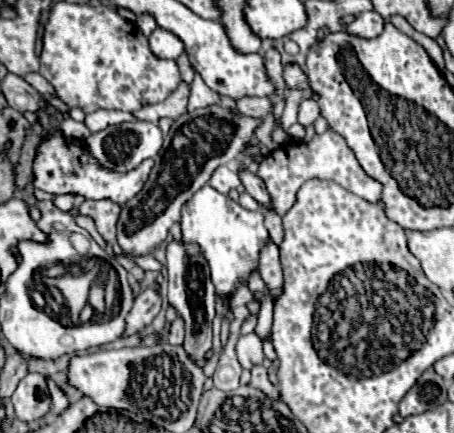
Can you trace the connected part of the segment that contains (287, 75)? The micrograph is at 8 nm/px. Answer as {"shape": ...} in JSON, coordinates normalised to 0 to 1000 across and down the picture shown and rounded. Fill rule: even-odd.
{"shape":[[[634,148],[634,152],[630,152],[623,180],[630,185],[630,194],[639,194],[639,199],[656,199],[656,203],[665,203],[665,208],[678,199],[674,176],[665,171],[665,162],[661,162],[652,148]]]}

